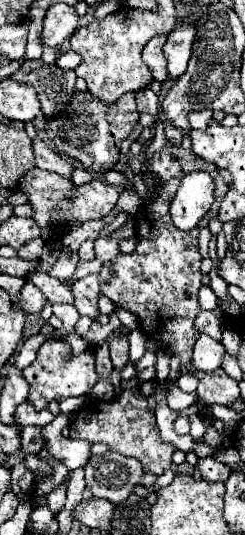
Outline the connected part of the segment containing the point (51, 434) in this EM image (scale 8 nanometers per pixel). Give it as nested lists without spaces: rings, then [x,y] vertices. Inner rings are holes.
[[[56,416],[56,420],[52,424],[42,428],[44,446],[48,448],[50,456],[54,456],[58,462],[62,462],[68,470],[76,470],[88,462],[90,442],[64,438],[62,432],[58,432],[58,422],[60,422],[60,416]]]

